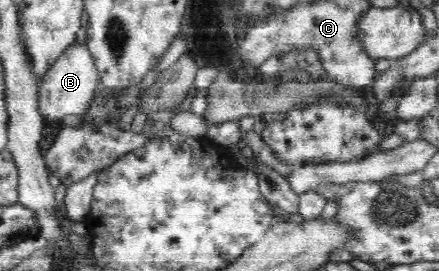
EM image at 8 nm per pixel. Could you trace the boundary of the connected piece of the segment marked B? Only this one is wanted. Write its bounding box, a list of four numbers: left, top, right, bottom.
[39,44,100,122]

